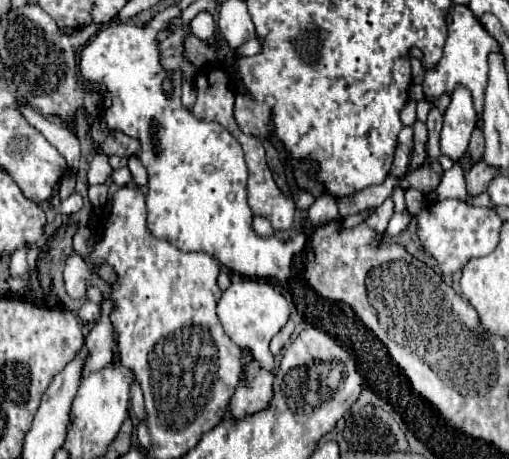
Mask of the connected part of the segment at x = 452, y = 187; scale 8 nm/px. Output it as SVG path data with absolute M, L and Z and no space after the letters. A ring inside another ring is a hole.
M459 165L451 167L449 171L443 173L443 181L441 185L427 195L429 201L435 201L435 199L463 199L471 205L485 205L485 207L493 207L491 201L489 201L489 195L487 193L481 193L481 195L471 195L467 193L467 187L465 187L465 179L463 179L463 171Z

